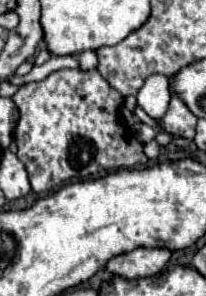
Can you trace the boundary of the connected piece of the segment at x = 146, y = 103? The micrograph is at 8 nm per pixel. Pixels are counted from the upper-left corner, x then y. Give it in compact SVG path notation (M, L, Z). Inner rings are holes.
M165 75L147 77L137 93L137 105L143 107L143 111L153 119L165 115L169 99L171 99L171 91L169 91L169 79Z

